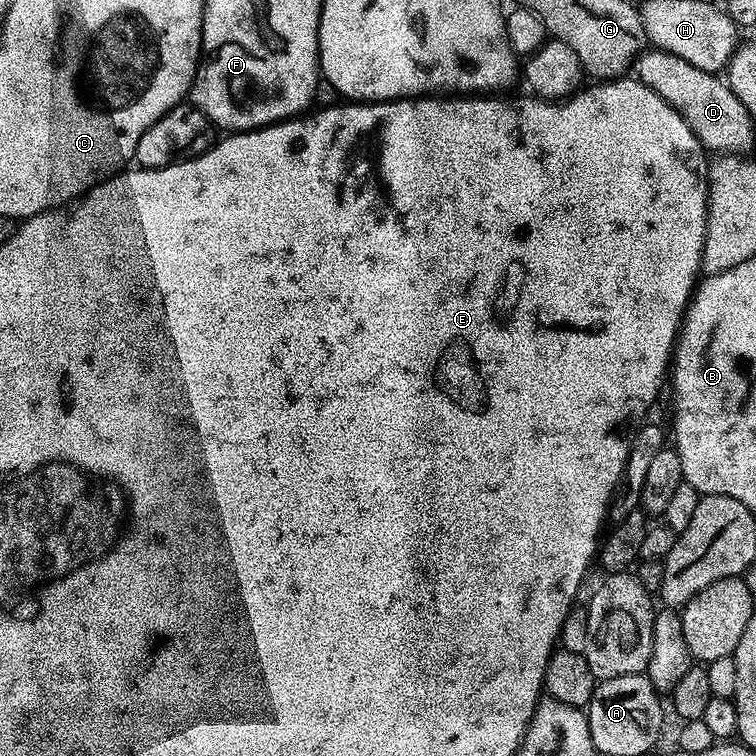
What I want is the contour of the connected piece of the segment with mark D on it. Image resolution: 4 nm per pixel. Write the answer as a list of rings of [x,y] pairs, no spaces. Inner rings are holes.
[[[660,48],[641,51],[634,60],[634,76],[648,88],[652,88],[690,126],[705,149],[712,154],[751,153],[754,140],[752,123],[737,98],[719,75],[698,70],[682,58]]]

